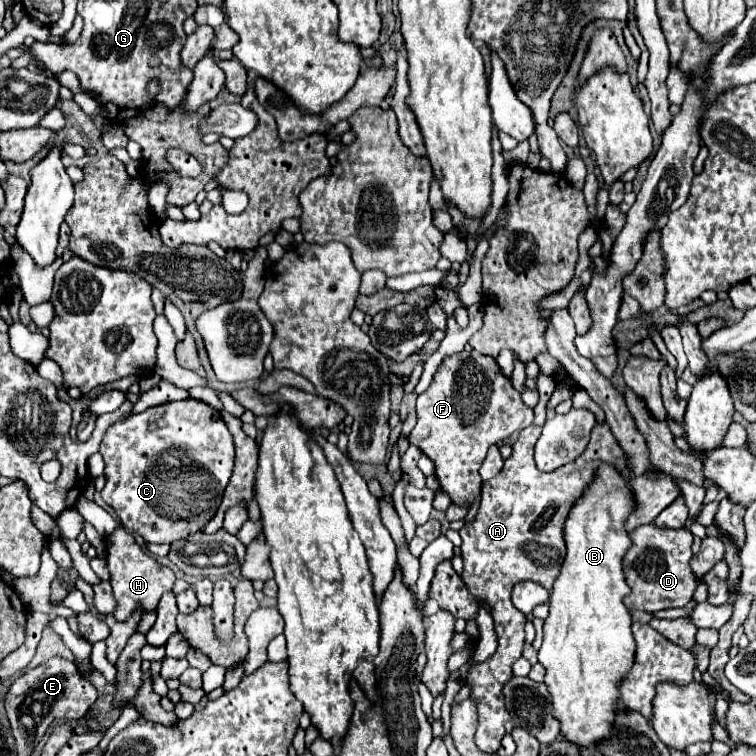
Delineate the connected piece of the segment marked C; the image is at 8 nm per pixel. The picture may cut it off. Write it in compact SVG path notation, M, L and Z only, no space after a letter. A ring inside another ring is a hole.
M197 399L157 405L139 415L113 423L103 435L99 453L105 461L105 487L101 491L103 501L113 507L129 533L139 533L149 543L171 543L201 531L221 505L235 459L233 437L227 431L221 413ZM165 453L173 453L179 459L167 463Z

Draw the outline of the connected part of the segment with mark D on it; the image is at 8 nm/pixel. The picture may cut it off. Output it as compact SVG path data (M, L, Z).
M641 525L629 533L631 547L623 557L623 573L631 593L623 599L627 609L641 609L655 613L671 607L687 607L697 587L695 575L689 567L693 535L689 529L657 529L651 525Z

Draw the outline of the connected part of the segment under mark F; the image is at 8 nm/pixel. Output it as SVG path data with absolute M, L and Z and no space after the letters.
M461 351L443 359L429 389L417 397L417 425L409 441L435 463L439 485L451 501L471 505L481 489L479 467L489 447L531 423L533 409L521 401L521 395L501 373L495 359L477 351Z

